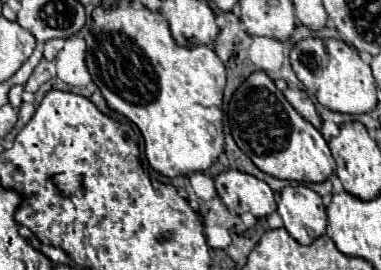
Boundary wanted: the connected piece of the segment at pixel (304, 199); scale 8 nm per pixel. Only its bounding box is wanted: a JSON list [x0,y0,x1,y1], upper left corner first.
[278,183,328,245]

